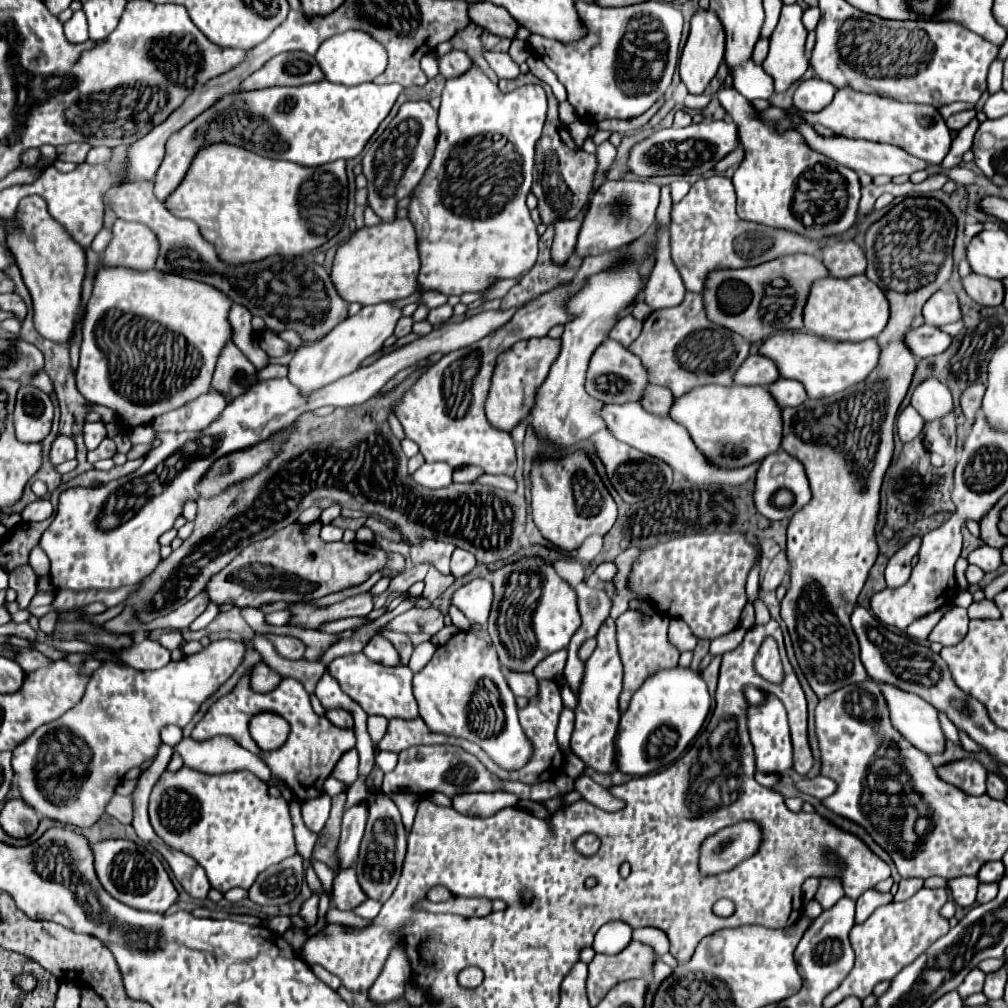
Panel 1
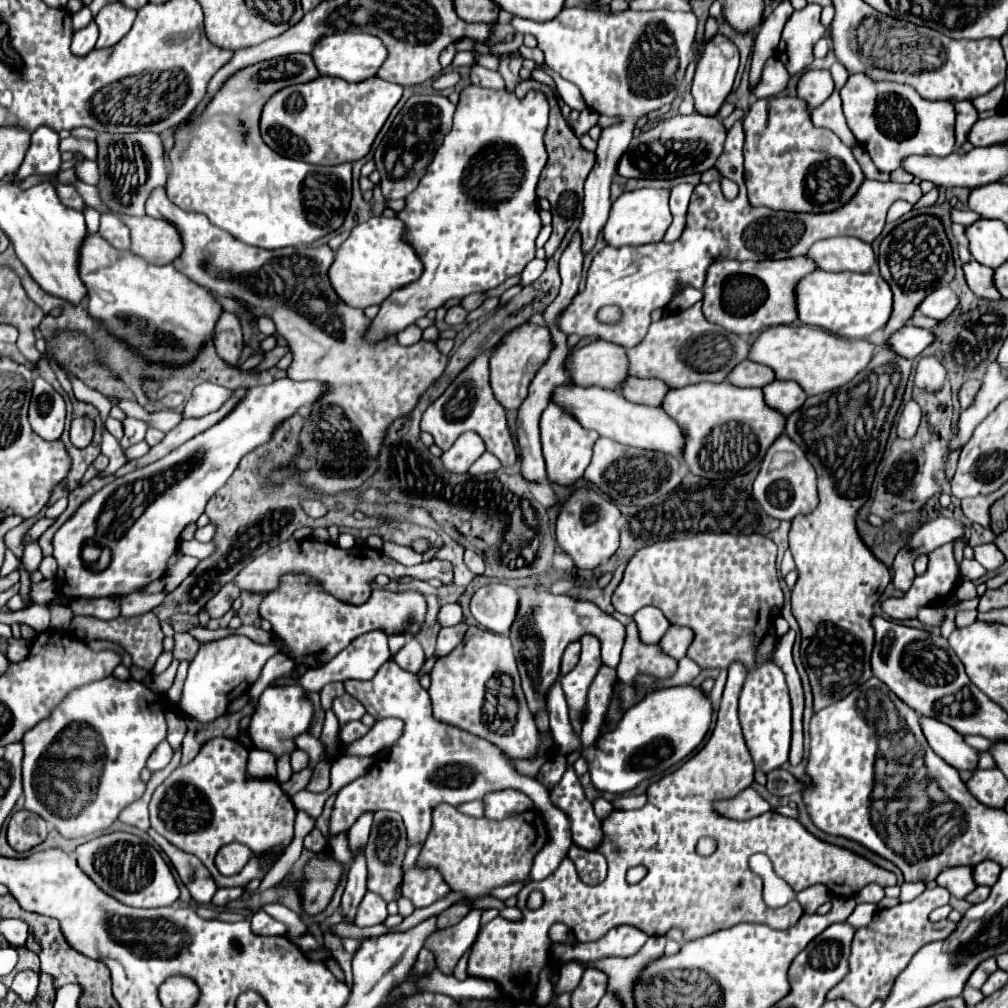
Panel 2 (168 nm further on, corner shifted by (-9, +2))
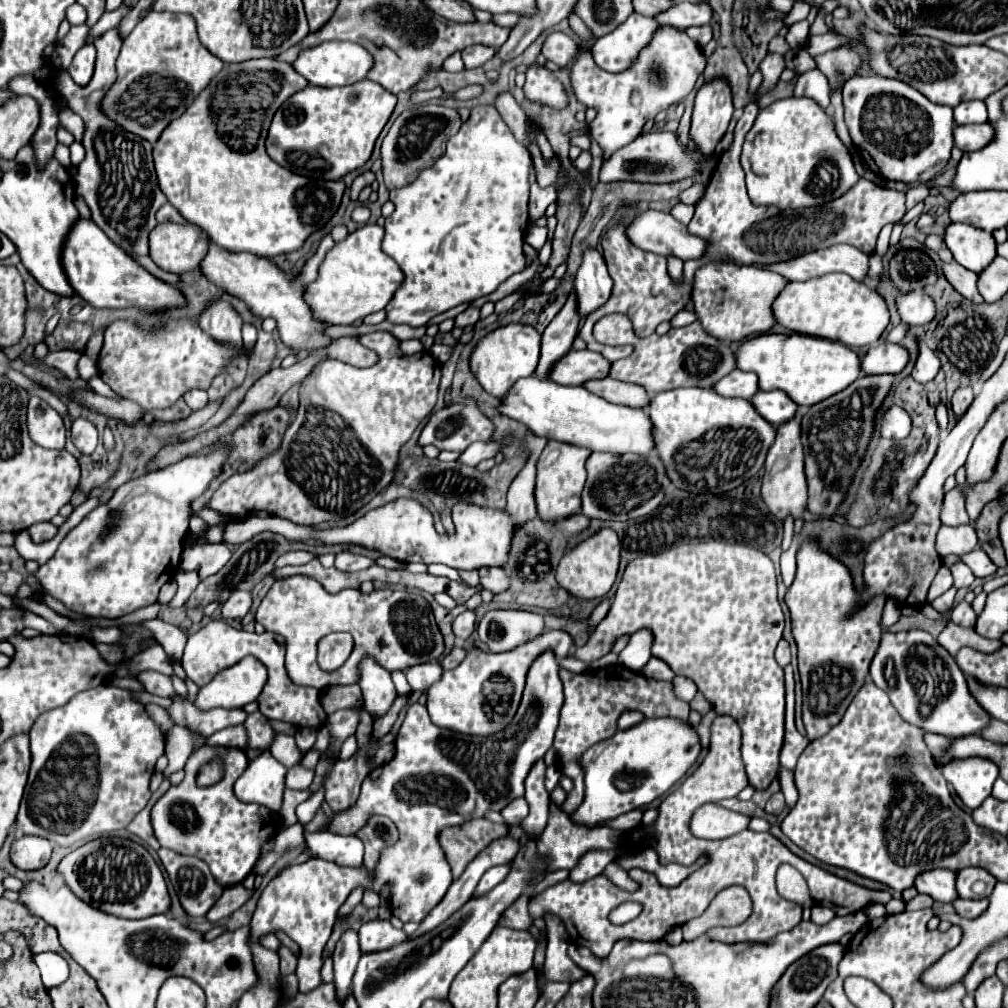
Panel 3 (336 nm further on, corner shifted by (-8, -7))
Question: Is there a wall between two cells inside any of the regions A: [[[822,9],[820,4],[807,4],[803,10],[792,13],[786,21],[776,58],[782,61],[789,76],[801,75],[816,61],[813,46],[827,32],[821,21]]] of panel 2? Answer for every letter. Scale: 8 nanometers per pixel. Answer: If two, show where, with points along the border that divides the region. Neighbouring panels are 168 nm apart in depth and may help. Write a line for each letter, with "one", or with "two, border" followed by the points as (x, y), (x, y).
A: one

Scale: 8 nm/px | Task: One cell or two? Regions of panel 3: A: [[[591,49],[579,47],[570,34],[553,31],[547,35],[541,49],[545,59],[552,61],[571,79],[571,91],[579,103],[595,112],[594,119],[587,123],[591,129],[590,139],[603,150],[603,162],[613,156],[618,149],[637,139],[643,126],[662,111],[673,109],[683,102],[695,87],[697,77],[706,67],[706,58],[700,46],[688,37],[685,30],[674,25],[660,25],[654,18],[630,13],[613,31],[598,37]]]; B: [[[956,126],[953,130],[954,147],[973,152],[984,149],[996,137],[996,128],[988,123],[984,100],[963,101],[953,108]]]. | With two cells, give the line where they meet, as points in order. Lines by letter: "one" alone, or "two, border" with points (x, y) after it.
A: two, border (660, 25), (630, 65), (620, 71), (603, 69), (590, 55), (590, 49)
B: two, border (987, 122), (971, 124), (956, 125)

